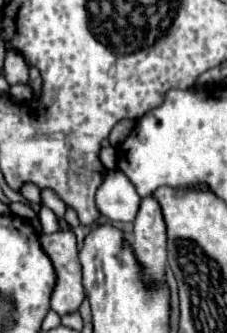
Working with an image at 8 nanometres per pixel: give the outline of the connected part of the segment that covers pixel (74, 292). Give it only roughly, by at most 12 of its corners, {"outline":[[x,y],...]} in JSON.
{"outline":[[73,231],[41,235],[57,283],[51,309],[77,311],[85,297]]}

